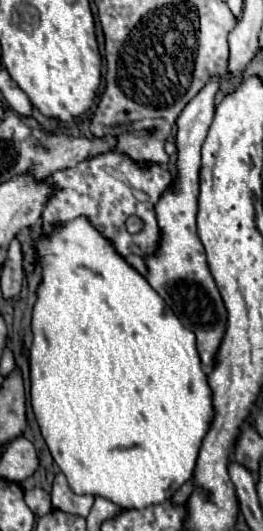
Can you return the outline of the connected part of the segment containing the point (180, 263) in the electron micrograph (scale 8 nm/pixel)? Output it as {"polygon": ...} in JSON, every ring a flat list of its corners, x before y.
{"polygon":[[213,77,183,109,177,119,177,179,171,191,167,191,157,203,157,221,163,233,161,245,155,255,145,257,149,267,147,281,149,285,165,299,173,309,179,321,193,331,197,337,197,351,205,367,213,367,217,359,219,345,225,335,227,309,221,299,221,293,215,285,215,279,209,271,203,243,197,235,195,217,197,217,197,195,199,195,199,169,201,169,201,145,207,137,209,125,215,115,215,95,219,91,219,79]]}

